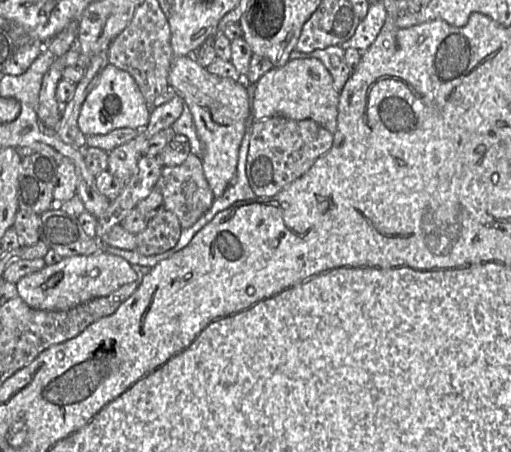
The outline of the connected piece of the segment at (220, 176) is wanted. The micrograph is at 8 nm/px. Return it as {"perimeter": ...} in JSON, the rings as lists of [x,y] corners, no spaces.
{"perimeter":[[[192,56],[173,57],[169,69],[168,85],[174,88],[176,94],[184,101],[191,113],[197,136],[201,141],[203,156],[203,171],[207,183],[214,195],[220,197],[225,192],[236,173],[239,148],[251,120],[250,97],[246,83],[223,78],[211,74],[206,68],[199,65]]]}

